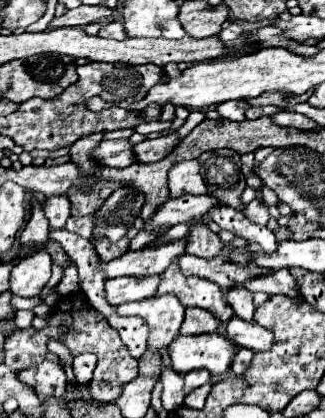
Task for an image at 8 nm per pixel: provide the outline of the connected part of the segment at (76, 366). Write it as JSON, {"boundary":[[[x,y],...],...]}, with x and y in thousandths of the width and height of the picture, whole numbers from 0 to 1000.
{"boundary":[[[243,847],[225,856],[225,890],[231,890],[231,914],[243,923],[268,919],[286,904],[286,885],[292,885],[292,847]]]}

